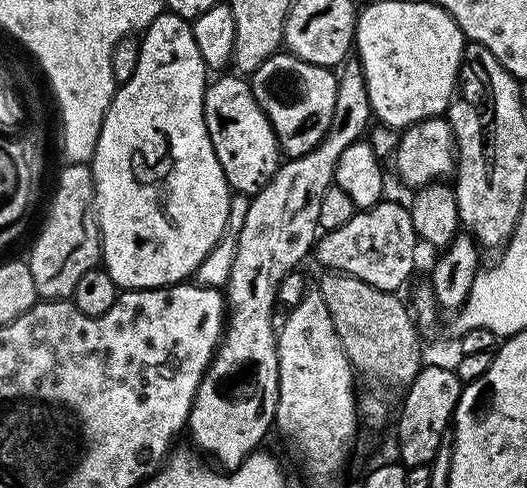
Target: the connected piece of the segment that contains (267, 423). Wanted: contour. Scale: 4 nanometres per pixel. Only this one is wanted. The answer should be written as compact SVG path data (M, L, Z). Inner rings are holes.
M348 59L346 63L342 65L341 71L337 76L339 85L337 86L337 102L333 102L333 122L329 126L325 138L321 138L321 142L309 154L305 154L304 156L292 156L284 159L282 163L280 163L279 169L275 171L271 181L269 181L257 195L250 197L247 213L245 214L245 222L237 234L239 241L235 247L233 270L229 270L229 278L225 285L225 331L222 340L219 342L219 347L215 349L215 357L211 359L211 364L207 367L207 373L203 376L201 386L195 395L195 404L192 406L191 413L187 419L189 436L191 432L191 440L196 444L192 445L194 445L204 457L210 458L223 470L230 470L237 466L241 466L241 462L245 462L245 458L249 458L254 454L260 445L262 445L259 443L261 443L270 432L273 432L275 411L277 410L277 398L279 397L279 367L277 366L277 346L275 345L277 339L277 316L276 320L274 316L279 298L279 283L281 282L281 278L285 278L289 273L296 271L296 269L300 267L299 263L301 263L306 256L310 257L312 255L313 249L317 243L317 237L321 232L319 227L319 219L321 218L321 198L325 198L325 194L335 183L335 171L337 170L337 162L341 159L341 153L345 151L348 146L353 146L358 140L364 139L364 137L368 135L369 129L373 124L371 103L369 102L369 90L365 86L363 68L359 65L358 59Z

